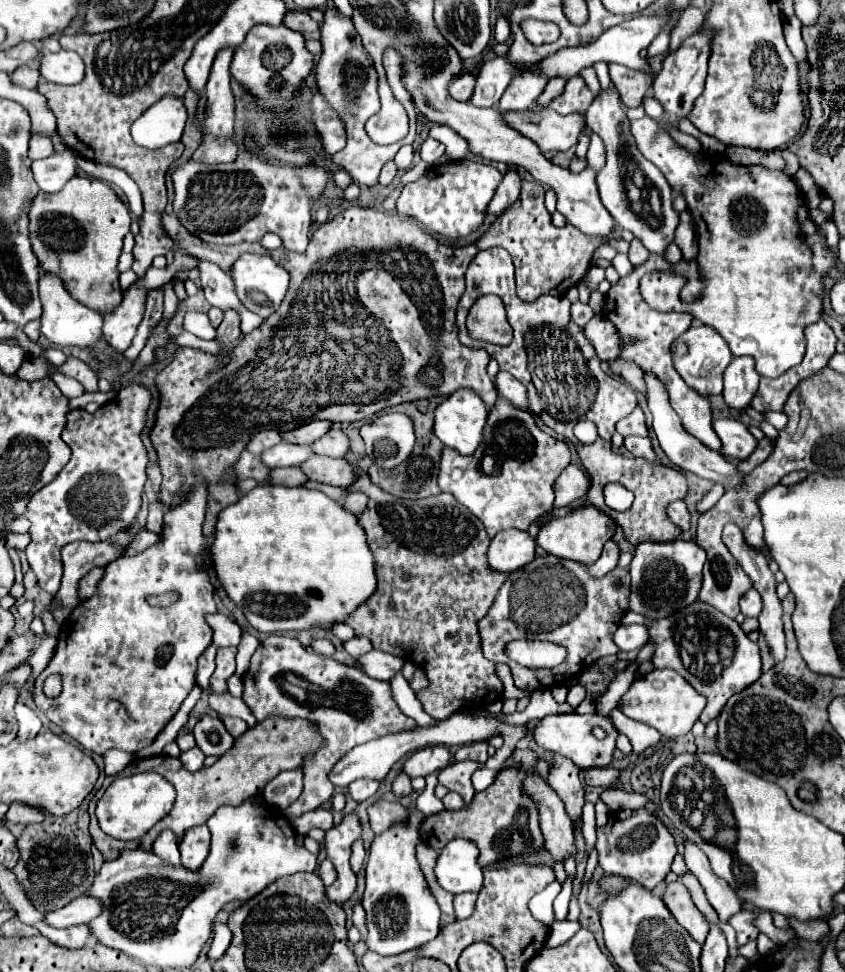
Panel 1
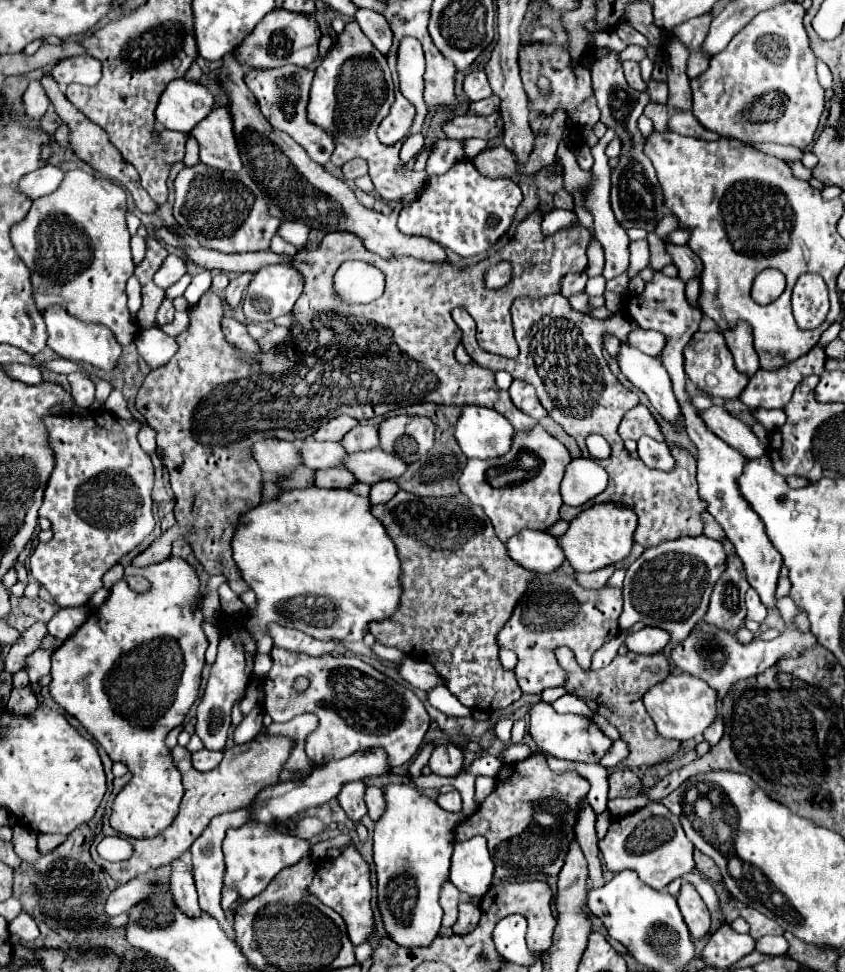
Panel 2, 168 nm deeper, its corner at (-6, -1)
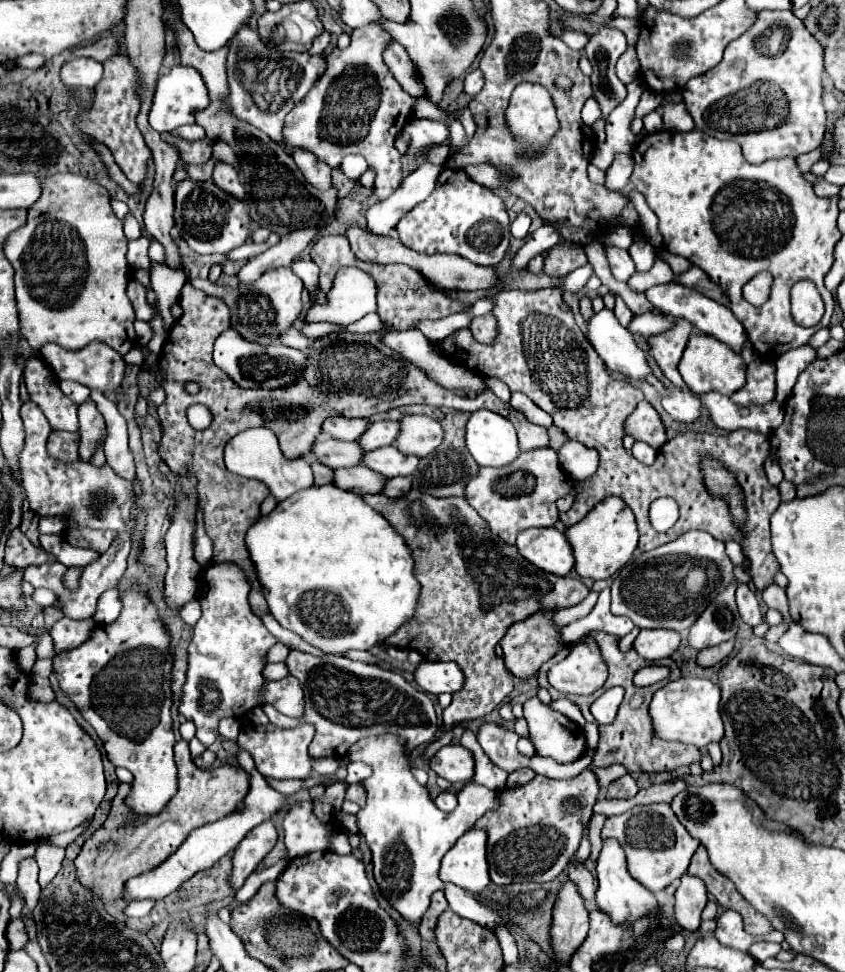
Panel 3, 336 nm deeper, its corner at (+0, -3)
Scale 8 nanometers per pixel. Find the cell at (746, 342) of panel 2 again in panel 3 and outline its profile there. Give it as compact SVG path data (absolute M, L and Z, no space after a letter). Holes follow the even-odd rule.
M665 283L665 285L657 285L653 289L647 289L645 291L647 299L659 309L663 311L665 315L671 315L671 317L683 317L687 321L691 321L699 331L723 341L725 345L729 345L733 349L733 353L741 353L743 351L743 345L747 341L747 333L741 325L741 321L729 311L725 309L725 305L713 301L713 299L707 299L705 295L693 291L693 289L685 289L677 283ZM737 323L739 323L739 329L737 329Z

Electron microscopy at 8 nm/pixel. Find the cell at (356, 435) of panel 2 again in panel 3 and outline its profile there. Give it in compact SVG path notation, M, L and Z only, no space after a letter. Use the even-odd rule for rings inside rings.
M377 421L377 423L369 425L369 429L357 439L357 443L365 451L373 451L373 449L379 449L385 445L393 445L397 431L399 431L397 421Z

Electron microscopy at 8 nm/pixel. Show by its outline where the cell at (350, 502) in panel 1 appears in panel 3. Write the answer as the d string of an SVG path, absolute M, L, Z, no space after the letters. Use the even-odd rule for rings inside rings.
M395 477L387 479L385 489L381 491L385 497L401 497L411 489L411 477Z

